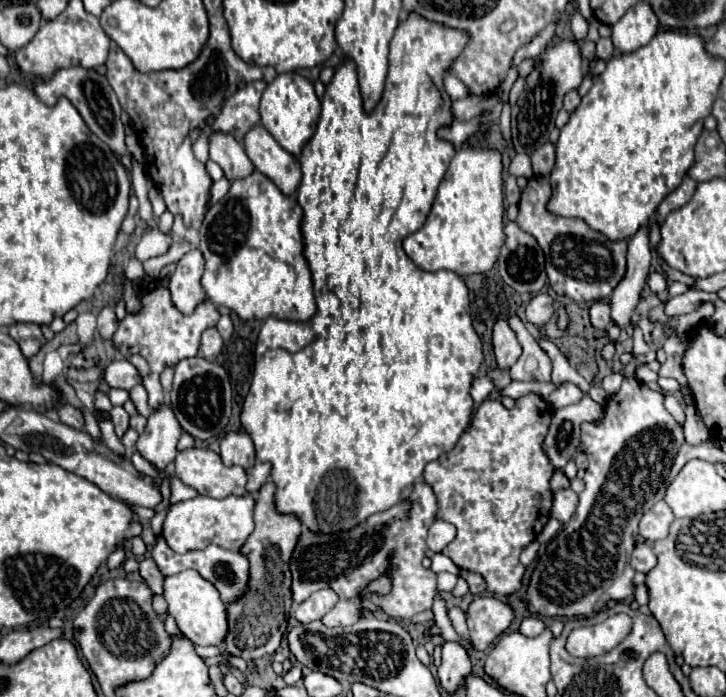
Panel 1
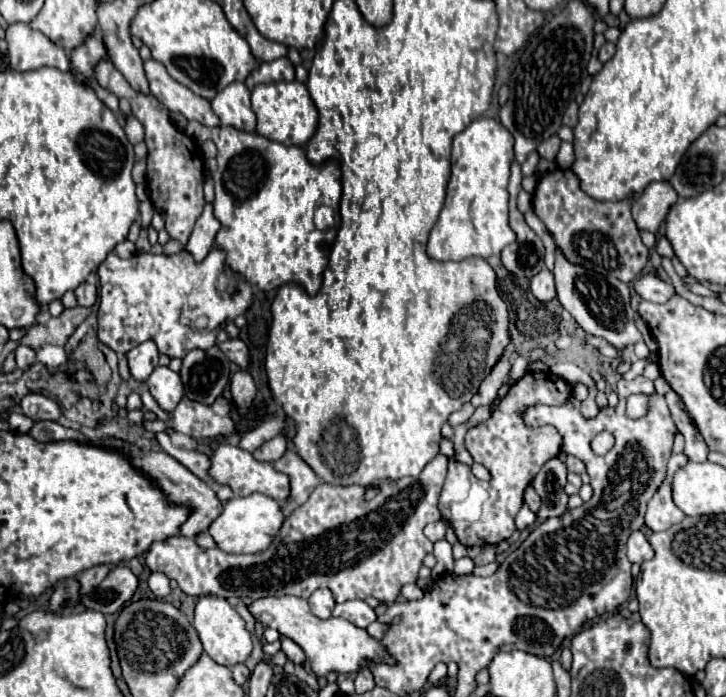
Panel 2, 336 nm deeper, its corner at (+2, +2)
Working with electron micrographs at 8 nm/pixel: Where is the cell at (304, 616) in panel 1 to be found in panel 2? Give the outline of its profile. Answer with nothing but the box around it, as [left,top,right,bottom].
[309,588,335,618]

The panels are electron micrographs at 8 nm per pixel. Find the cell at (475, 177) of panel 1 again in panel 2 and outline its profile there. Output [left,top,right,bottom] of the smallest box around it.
[429,118,515,262]

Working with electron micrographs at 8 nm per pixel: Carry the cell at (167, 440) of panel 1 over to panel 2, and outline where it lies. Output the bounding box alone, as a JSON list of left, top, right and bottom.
[147,366,183,412]

